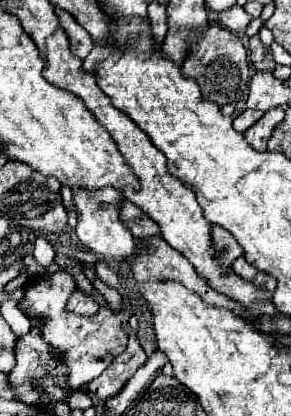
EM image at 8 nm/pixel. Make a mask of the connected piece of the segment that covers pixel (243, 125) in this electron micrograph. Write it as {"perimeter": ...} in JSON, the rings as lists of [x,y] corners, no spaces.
{"perimeter":[[[244,110],[240,116],[234,118],[234,130],[236,132],[246,132],[262,116],[264,116],[264,112],[260,112],[260,110]]]}

